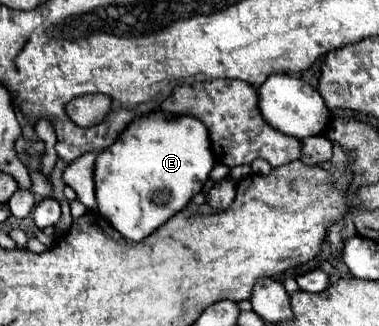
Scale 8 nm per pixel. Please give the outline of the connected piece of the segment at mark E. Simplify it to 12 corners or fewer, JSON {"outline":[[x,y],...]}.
{"outline":[[157,112],[95,162],[99,212],[139,242],[203,190],[197,118]]}

